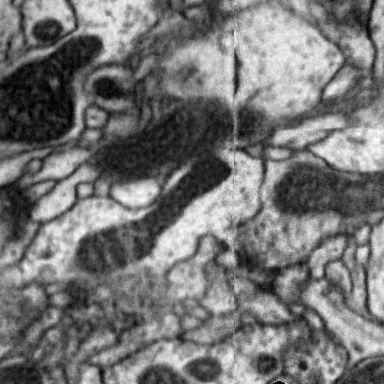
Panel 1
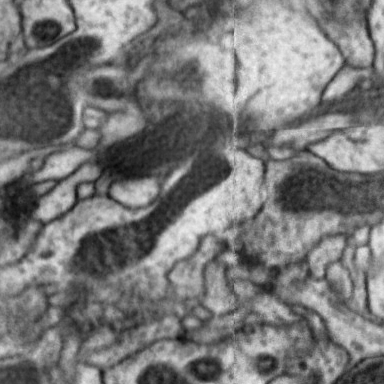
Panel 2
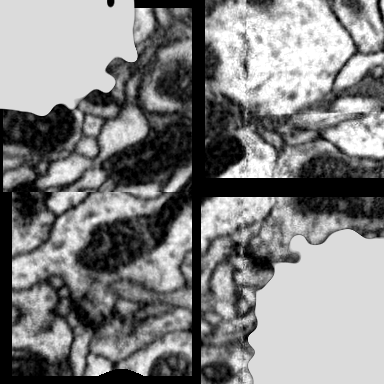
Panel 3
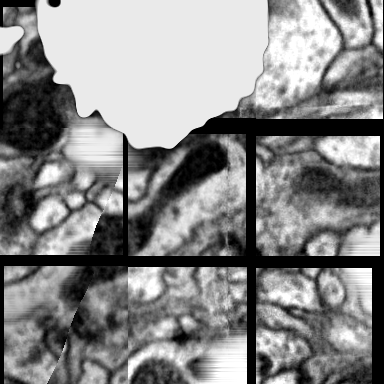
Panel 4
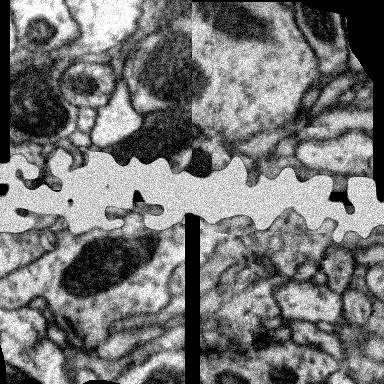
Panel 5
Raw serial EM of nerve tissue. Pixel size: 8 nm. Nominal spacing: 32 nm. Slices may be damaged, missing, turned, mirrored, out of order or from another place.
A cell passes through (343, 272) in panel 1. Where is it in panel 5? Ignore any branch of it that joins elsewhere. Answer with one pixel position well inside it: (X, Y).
(357, 304)

